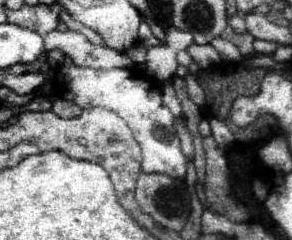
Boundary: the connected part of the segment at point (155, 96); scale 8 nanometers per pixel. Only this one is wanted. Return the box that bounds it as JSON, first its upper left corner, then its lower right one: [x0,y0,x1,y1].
[60,57,186,179]

